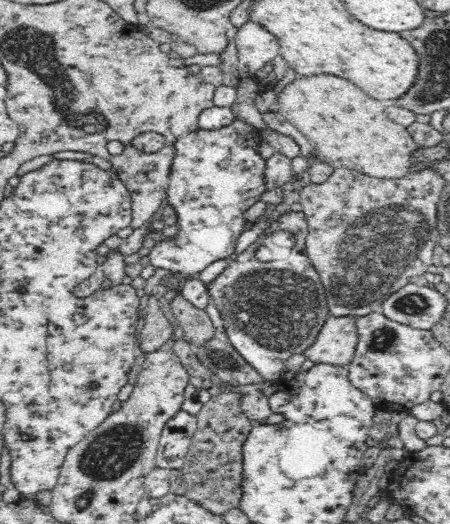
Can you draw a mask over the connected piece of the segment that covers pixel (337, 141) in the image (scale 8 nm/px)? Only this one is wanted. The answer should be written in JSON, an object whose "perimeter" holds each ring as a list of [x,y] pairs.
{"perimeter":[[[331,74],[298,75],[293,82],[277,93],[274,103],[279,113],[286,117],[286,121],[308,138],[308,142],[316,148],[317,154],[322,156],[323,162],[360,171],[376,178],[402,178],[409,173],[412,166],[410,155],[418,149],[418,144],[414,142],[406,127],[387,118],[382,102],[370,98],[352,82]]]}

